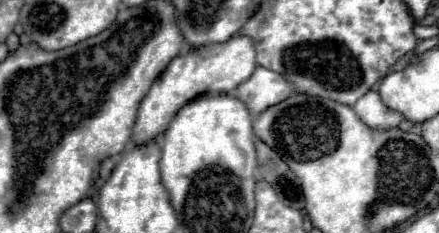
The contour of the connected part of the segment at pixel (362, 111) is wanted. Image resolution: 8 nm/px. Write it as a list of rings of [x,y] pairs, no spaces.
[[[368,91],[364,93],[356,105],[354,105],[358,117],[368,125],[368,127],[376,127],[376,129],[390,129],[390,127],[398,127],[400,121],[404,119],[402,113],[388,109],[380,95],[376,91]]]

